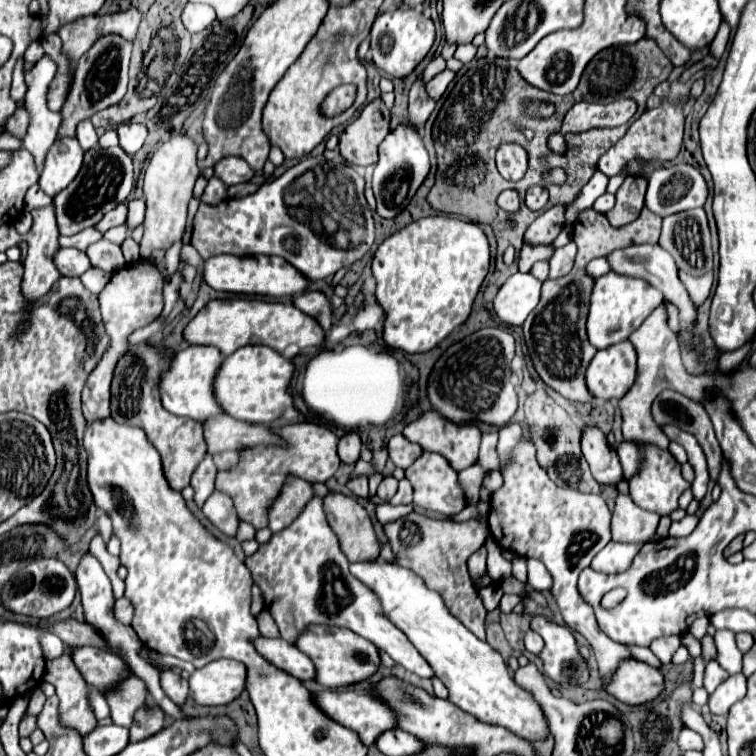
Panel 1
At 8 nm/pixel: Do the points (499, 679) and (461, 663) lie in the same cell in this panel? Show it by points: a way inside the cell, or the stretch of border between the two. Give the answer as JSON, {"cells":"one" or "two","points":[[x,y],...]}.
{"cells":"one","points":[[480,663]]}

